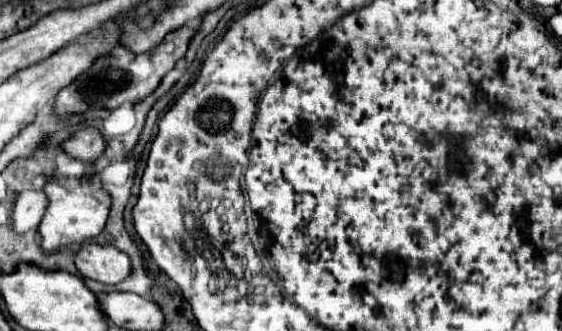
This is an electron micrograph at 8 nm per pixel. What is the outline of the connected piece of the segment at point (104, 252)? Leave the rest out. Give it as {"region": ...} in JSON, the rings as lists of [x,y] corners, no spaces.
{"region":[[[85,244],[75,256],[75,264],[83,278],[103,284],[119,284],[131,274],[131,258],[115,246]]]}

